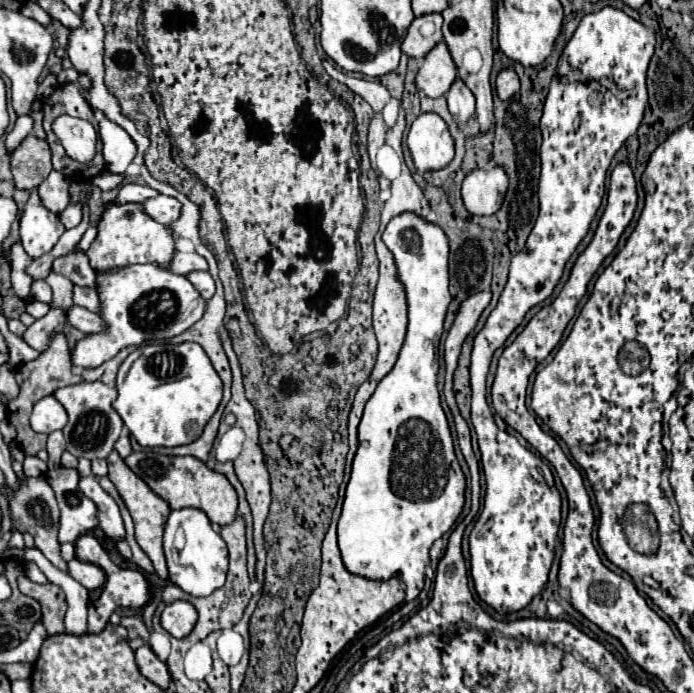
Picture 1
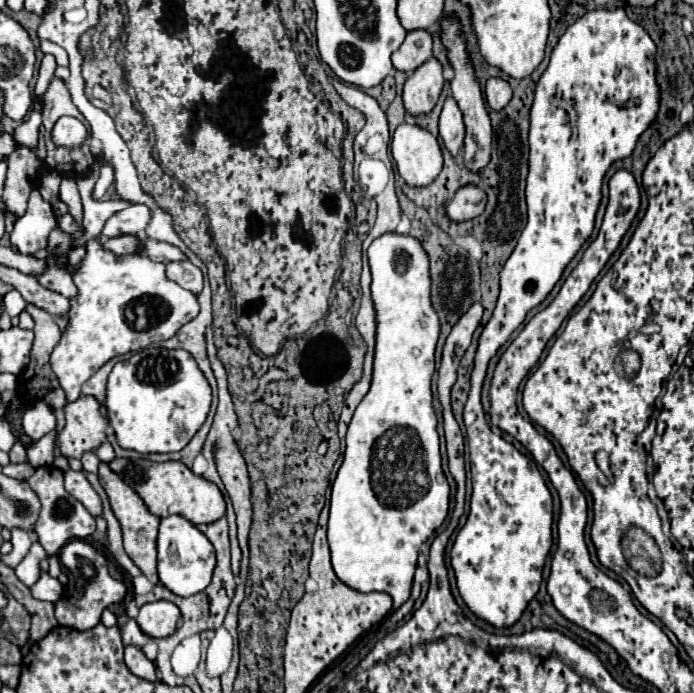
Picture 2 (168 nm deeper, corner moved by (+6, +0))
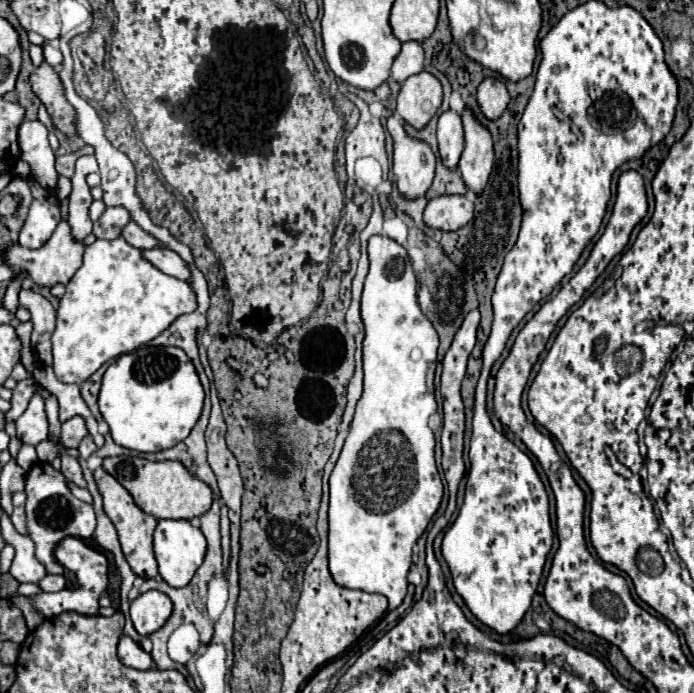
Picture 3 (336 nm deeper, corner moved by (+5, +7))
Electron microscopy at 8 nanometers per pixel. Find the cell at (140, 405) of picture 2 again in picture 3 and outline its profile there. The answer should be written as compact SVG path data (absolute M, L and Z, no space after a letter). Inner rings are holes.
M144 345L120 355L106 369L98 405L116 445L140 453L156 453L188 437L200 419L204 389L190 357L182 349Z

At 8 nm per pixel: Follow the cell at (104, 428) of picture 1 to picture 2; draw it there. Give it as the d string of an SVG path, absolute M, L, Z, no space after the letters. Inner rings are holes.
M55 388L45 396L45 402L55 410L65 410L67 424L57 436L63 456L81 458L83 452L97 448L105 440L107 420L101 414L101 404L91 400L91 396L81 396L73 404L67 404L63 390Z

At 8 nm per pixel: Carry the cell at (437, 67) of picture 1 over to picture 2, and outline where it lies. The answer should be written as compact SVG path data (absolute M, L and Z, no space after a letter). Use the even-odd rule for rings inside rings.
M435 58L421 64L415 72L409 74L403 86L405 110L415 118L429 114L437 104L443 84L443 68L439 68L439 62Z

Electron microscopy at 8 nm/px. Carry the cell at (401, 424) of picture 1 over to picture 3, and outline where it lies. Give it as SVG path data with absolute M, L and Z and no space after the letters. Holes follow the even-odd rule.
M372 237L368 241L368 257L370 257L370 273L366 277L364 283L364 293L362 293L362 321L364 321L364 329L366 329L366 337L364 337L364 393L356 405L356 413L350 425L350 433L346 437L344 449L340 453L340 459L330 475L330 549L328 549L328 559L330 559L330 573L334 577L334 581L342 587L348 589L360 589L366 593L382 593L388 597L388 609L396 609L404 595L406 595L406 587L408 587L408 569L412 565L412 547L418 541L418 537L426 531L430 519L434 517L434 513L438 511L442 497L444 497L444 485L436 467L436 459L434 459L434 433L428 427L428 419L432 413L436 413L436 399L434 399L434 371L436 371L436 349L438 349L438 337L436 337L436 329L432 329L432 321L422 313L418 297L416 297L416 289L418 289L418 281L410 263L410 257L406 253L406 249L396 243L390 237Z

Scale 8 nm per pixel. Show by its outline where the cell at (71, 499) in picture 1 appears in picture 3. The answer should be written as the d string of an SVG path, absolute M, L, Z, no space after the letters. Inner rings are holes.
M36 463L26 475L26 519L32 541L36 543L36 557L48 573L62 573L64 567L54 559L54 547L64 537L88 539L96 529L96 515L92 505L76 499L64 475L50 463Z

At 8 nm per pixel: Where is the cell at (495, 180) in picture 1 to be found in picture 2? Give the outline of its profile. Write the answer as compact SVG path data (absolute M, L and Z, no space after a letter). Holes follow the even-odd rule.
M465 186L459 188L457 194L453 196L453 200L447 202L445 206L445 216L451 222L465 222L465 220L473 220L475 216L479 216L485 208L487 196L483 196L483 190L477 186Z

